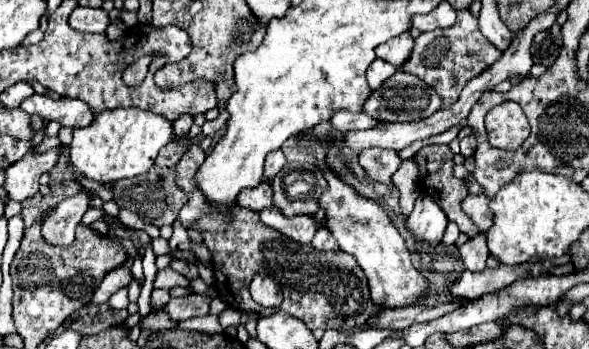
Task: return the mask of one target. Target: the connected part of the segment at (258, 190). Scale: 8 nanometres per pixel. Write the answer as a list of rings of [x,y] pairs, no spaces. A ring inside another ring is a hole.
[[[262,182],[260,186],[252,188],[252,190],[244,190],[240,192],[240,196],[236,198],[236,202],[242,208],[252,208],[252,210],[260,210],[260,208],[272,208],[272,188],[268,182]]]

